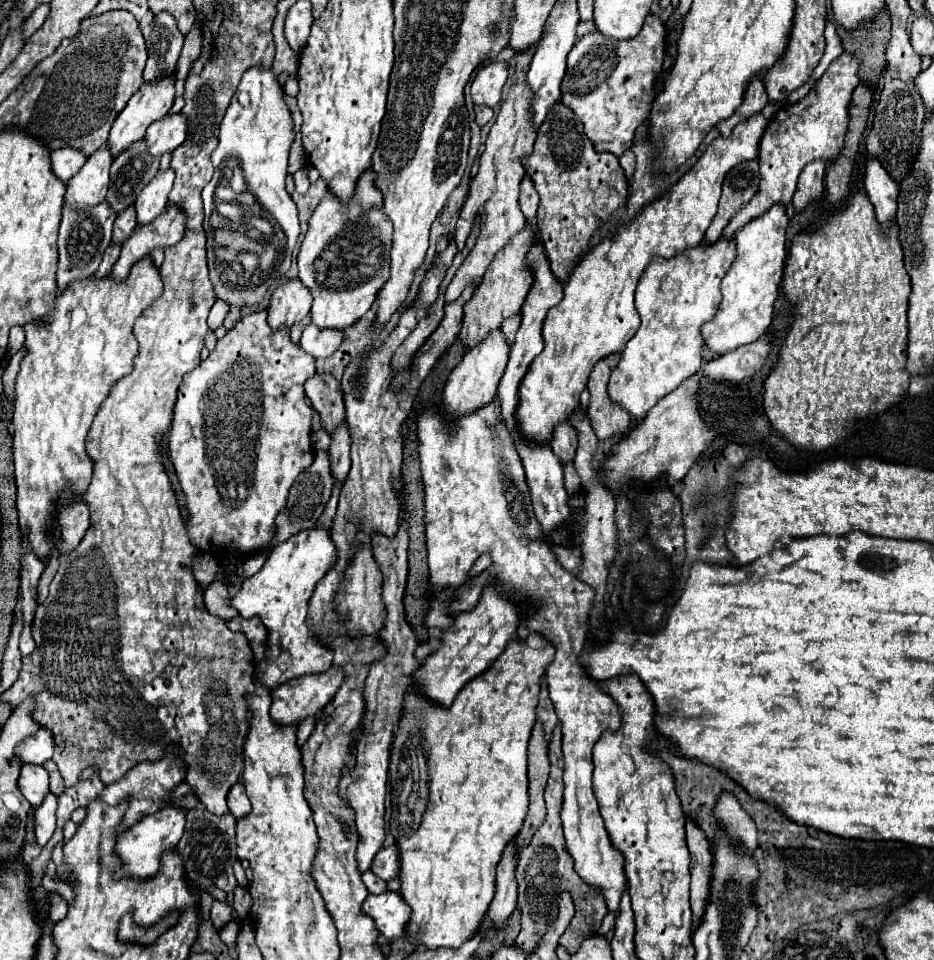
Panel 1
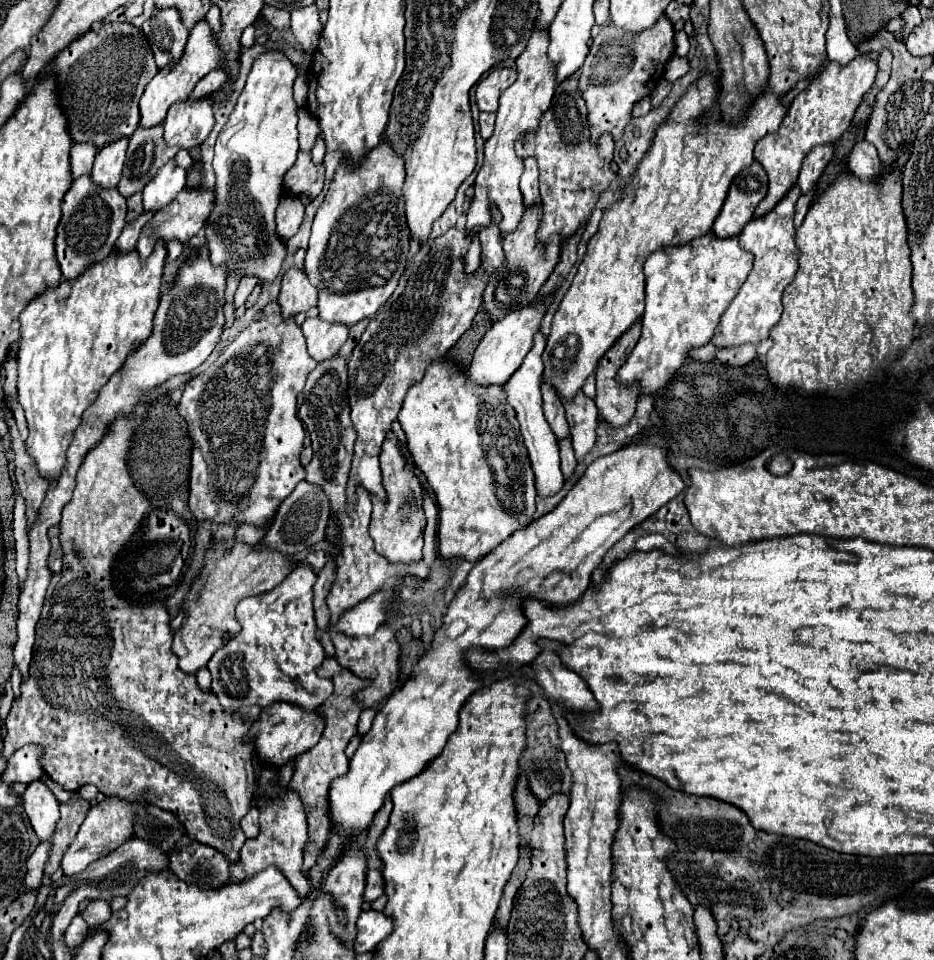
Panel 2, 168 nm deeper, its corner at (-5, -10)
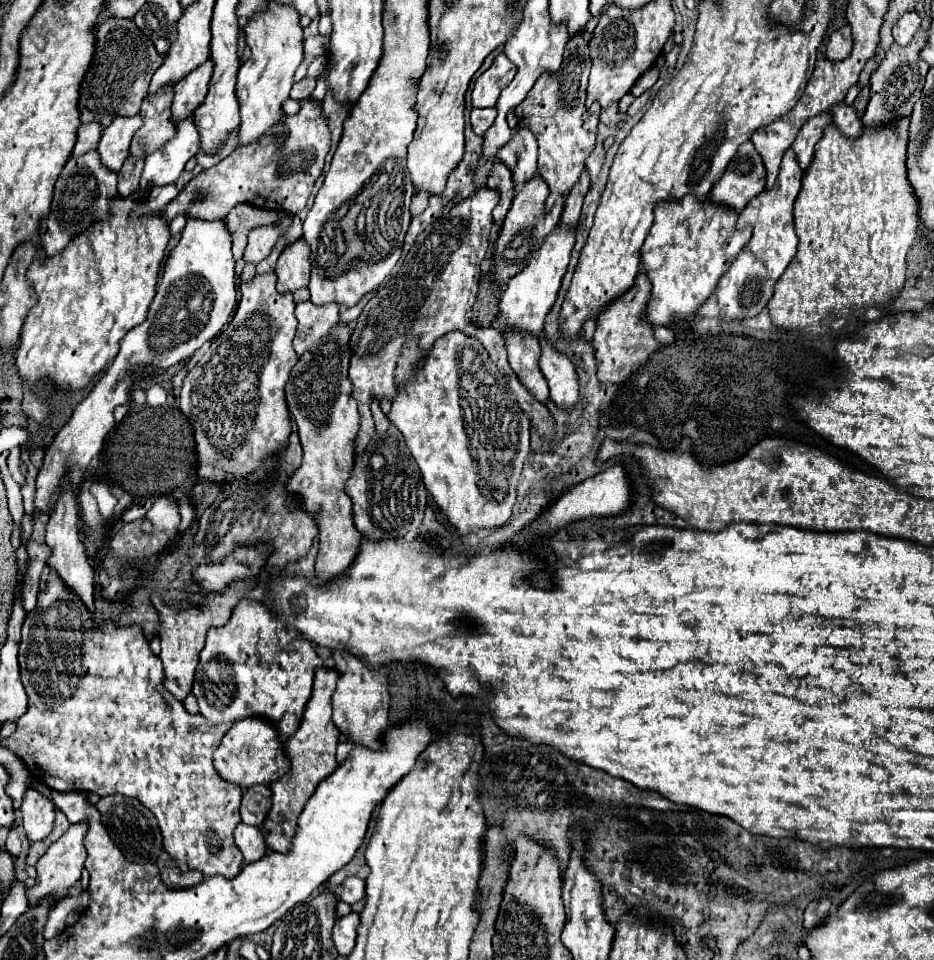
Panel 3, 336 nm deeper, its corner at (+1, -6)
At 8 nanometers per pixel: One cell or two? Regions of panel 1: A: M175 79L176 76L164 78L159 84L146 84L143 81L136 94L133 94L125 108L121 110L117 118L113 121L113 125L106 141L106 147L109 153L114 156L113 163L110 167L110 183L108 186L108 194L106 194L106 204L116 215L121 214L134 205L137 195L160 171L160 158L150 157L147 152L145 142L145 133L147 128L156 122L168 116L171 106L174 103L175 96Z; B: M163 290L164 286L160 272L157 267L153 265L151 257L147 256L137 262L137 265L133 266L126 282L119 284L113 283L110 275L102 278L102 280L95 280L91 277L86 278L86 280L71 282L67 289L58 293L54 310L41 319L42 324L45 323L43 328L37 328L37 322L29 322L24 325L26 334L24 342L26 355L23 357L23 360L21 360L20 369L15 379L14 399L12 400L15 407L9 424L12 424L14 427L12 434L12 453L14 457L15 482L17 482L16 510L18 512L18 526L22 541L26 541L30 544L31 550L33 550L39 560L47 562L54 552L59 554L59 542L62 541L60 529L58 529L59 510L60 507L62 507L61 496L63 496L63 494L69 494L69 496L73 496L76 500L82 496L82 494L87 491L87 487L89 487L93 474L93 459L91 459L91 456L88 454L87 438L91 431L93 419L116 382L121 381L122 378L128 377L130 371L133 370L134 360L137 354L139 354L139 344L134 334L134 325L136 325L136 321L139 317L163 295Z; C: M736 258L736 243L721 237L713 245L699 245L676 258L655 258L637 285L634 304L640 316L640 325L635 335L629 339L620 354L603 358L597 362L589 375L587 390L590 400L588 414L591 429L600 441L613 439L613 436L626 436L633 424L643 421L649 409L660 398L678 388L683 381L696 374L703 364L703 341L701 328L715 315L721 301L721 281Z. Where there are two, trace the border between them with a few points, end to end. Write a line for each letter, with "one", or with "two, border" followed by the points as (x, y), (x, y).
A: two, border (144, 139), (135, 141), (114, 157)
B: one
C: two, border (620, 354), (616, 366), (608, 377), (607, 395), (626, 411), (633, 422)

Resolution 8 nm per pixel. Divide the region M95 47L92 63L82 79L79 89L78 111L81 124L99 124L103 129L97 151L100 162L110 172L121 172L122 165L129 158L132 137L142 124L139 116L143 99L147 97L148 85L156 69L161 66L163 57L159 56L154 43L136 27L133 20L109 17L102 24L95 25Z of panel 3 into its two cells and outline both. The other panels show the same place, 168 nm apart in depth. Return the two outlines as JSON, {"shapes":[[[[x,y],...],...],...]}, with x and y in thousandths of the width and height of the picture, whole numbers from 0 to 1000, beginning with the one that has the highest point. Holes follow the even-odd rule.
{"shapes":[[[[117,18],[109,25],[102,26],[102,49],[99,66],[88,82],[85,93],[84,116],[87,129],[106,129],[116,133],[126,121],[140,122],[149,119],[153,103],[157,101],[158,89],[167,72],[172,69],[175,59],[170,58],[165,45],[146,28],[142,21]]],[[[149,119],[140,122],[126,121],[116,133],[110,134],[104,157],[111,175],[118,179],[130,179],[131,172],[138,165],[141,143],[151,129]]]]}

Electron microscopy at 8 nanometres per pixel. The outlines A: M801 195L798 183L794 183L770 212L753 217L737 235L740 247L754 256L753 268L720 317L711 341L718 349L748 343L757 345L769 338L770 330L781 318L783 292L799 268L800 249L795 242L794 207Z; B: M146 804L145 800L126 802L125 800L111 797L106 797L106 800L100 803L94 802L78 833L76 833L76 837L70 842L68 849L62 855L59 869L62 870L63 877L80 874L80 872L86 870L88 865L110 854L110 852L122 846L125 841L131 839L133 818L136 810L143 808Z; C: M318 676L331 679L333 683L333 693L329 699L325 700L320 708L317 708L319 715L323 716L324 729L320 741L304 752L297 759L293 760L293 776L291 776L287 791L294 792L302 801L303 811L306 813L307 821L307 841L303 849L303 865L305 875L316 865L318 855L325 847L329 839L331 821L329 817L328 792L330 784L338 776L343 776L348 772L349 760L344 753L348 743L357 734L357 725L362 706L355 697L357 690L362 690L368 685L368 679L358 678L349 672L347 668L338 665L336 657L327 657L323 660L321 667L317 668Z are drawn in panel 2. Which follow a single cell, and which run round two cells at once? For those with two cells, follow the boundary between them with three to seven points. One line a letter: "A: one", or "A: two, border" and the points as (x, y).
A: one
B: one
C: one

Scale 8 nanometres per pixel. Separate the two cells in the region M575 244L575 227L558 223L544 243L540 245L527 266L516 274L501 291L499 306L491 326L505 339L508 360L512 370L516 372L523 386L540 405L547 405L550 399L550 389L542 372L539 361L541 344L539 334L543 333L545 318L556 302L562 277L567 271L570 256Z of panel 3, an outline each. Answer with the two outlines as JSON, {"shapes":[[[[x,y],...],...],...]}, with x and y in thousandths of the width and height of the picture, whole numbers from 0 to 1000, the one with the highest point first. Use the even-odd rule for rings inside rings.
{"shapes":[[[[597,232],[590,245],[582,249],[577,261],[566,270],[564,277],[542,295],[542,299],[536,303],[534,319],[526,338],[537,352],[542,352],[544,345],[570,351],[576,351],[581,347],[584,331],[595,315],[595,307],[602,289],[607,282],[615,254],[616,236]]],[[[544,345],[541,356],[548,385],[552,388],[552,392],[566,410],[578,419],[578,422],[586,422],[590,418],[589,405],[578,386],[580,364],[576,351]]]]}

